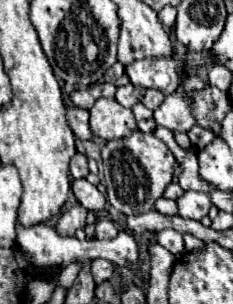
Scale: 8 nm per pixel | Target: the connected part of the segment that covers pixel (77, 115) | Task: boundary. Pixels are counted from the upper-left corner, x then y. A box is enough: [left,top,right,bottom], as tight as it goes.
[68,108,92,140]

